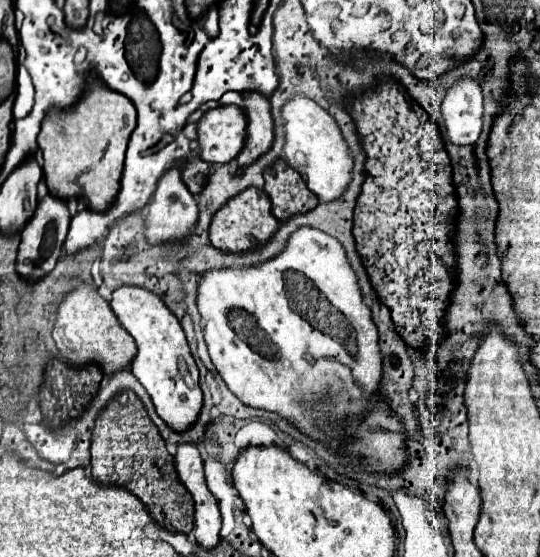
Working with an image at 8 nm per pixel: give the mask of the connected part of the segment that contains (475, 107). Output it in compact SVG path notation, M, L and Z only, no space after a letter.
M462 78L452 86L442 102L442 114L446 122L446 130L450 136L450 142L460 146L460 136L468 136L464 130L482 130L482 92L474 78Z

